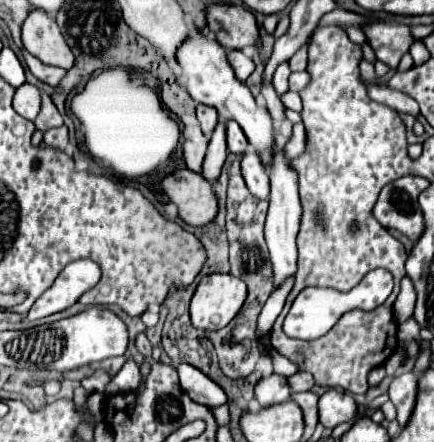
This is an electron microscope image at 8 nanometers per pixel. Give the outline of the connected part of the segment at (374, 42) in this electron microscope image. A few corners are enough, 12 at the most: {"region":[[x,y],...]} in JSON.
{"region":[[404,24],[362,28],[376,58],[396,70],[416,42]]}

